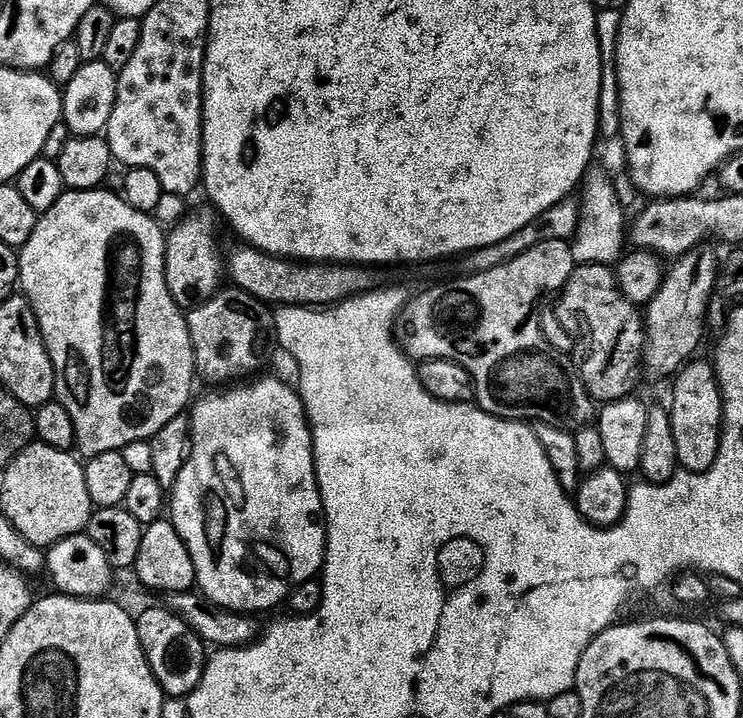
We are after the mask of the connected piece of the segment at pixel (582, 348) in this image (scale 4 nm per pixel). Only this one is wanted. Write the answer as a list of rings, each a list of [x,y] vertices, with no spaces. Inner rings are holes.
[[[581,264],[572,272],[559,297],[558,311],[561,317],[584,316],[584,325],[580,328],[580,336],[574,340],[574,363],[586,386],[589,396],[596,402],[626,400],[633,395],[636,383],[642,376],[644,359],[644,341],[646,339],[646,320],[641,309],[629,302],[622,294],[616,281],[616,273],[607,264]]]

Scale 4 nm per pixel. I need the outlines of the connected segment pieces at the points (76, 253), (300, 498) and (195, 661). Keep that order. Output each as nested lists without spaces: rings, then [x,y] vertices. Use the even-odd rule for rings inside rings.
[[[64,191],[58,198],[58,202],[54,202],[54,206],[50,206],[50,210],[39,213],[34,226],[34,234],[30,234],[30,238],[24,244],[24,247],[19,249],[19,291],[27,296],[34,306],[34,312],[40,322],[42,336],[56,371],[56,396],[59,404],[66,406],[66,410],[74,422],[76,448],[79,455],[84,458],[91,458],[107,452],[119,452],[126,446],[130,446],[130,442],[151,441],[152,436],[158,434],[158,430],[162,430],[162,426],[166,426],[166,422],[170,422],[176,416],[181,415],[189,407],[190,401],[193,399],[192,379],[197,379],[198,376],[196,351],[190,338],[188,317],[182,311],[181,305],[177,304],[176,299],[170,294],[166,282],[166,270],[164,269],[165,229],[160,229],[151,220],[153,217],[149,213],[139,212],[134,206],[128,204],[123,195],[116,193],[115,196],[112,192],[104,191]]]
[[[272,376],[266,377],[265,380],[260,379],[256,378],[239,386],[225,387],[228,388],[225,392],[212,392],[205,400],[195,401],[196,409],[194,404],[190,412],[192,439],[188,461],[184,463],[184,469],[178,474],[176,485],[170,489],[170,523],[178,530],[178,534],[190,550],[199,591],[207,600],[213,600],[218,606],[227,608],[229,612],[245,614],[261,614],[260,612],[268,612],[279,604],[283,605],[292,595],[293,588],[313,579],[323,569],[326,551],[324,503],[316,481],[316,459],[312,445],[312,425],[308,423],[308,410],[304,407],[299,391],[293,385],[291,388],[290,385],[283,384]]]
[[[171,607],[148,608],[141,616],[135,617],[138,638],[144,647],[150,670],[160,683],[165,697],[188,696],[202,682],[206,663],[206,645],[199,634]]]

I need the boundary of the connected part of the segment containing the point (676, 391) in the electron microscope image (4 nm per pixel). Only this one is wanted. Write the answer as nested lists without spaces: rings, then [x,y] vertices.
[[[697,359],[689,363],[675,377],[672,388],[672,429],[674,446],[678,446],[678,465],[684,472],[708,472],[718,458],[724,422],[724,397],[720,394],[720,381],[711,363]]]

